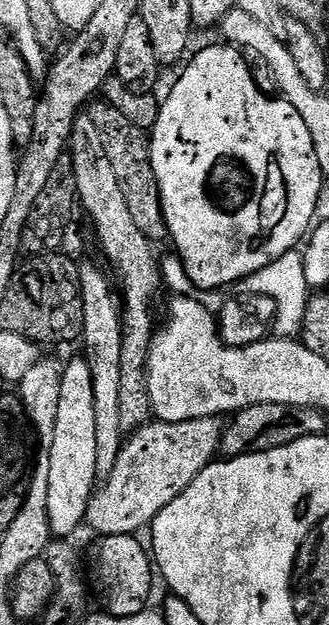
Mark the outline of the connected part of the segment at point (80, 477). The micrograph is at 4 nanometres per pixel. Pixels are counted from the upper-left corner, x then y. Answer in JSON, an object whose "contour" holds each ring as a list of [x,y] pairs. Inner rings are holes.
{"contour":[[[78,358],[78,360],[72,361],[70,365],[67,363],[65,367],[63,367],[62,369],[62,381],[60,382],[60,411],[58,411],[56,417],[56,430],[54,431],[54,441],[52,442],[52,454],[50,455],[50,465],[48,466],[48,522],[50,523],[51,533],[53,533],[55,537],[70,538],[70,535],[72,535],[78,527],[83,527],[86,518],[86,511],[88,510],[88,506],[90,505],[90,498],[94,495],[96,491],[96,483],[94,484],[94,480],[97,481],[98,479],[98,467],[96,466],[96,402],[94,401],[94,395],[92,394],[92,370],[88,366],[88,362],[84,358]]]}

